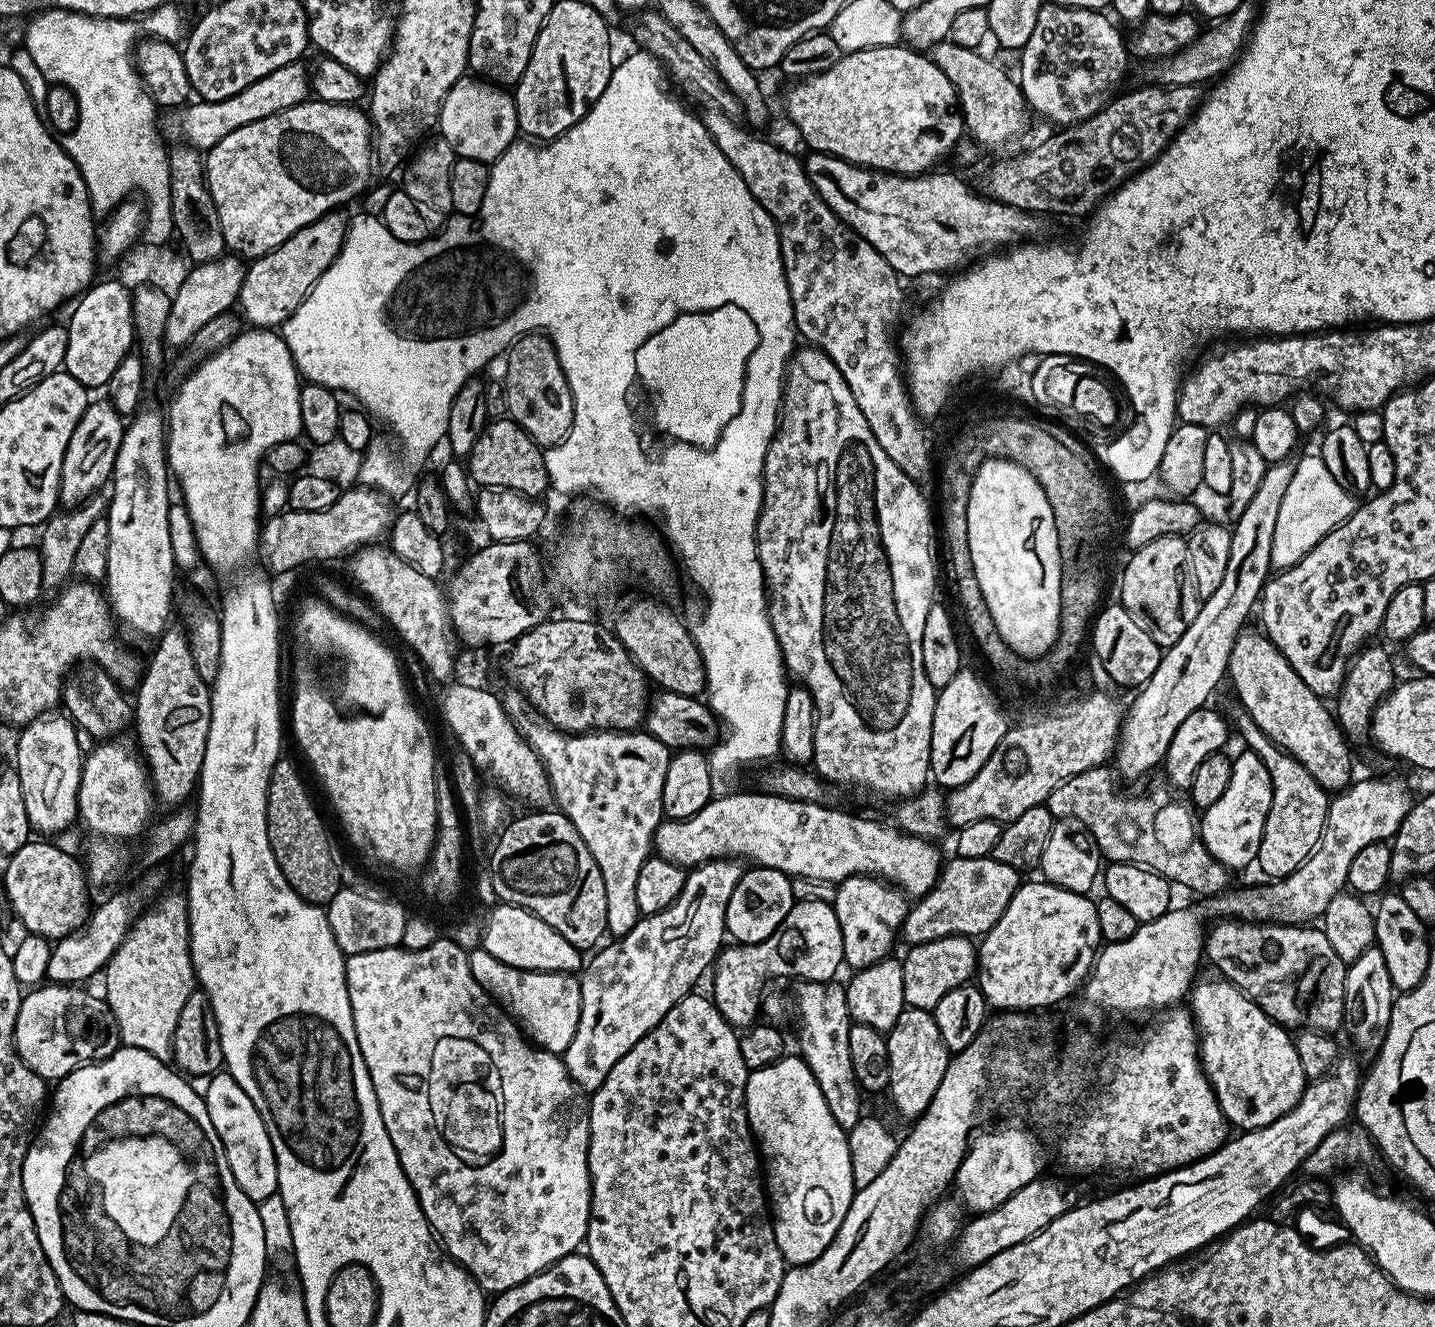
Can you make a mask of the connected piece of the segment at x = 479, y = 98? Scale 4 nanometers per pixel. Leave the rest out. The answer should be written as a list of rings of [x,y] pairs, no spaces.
[[[472,74],[465,75],[440,103],[438,132],[453,147],[457,157],[494,162],[512,145],[520,132],[513,93],[499,84]]]

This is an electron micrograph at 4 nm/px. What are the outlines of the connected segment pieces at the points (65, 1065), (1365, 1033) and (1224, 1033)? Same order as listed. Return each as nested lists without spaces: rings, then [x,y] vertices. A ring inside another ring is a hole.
[[[48,982],[33,987],[29,991],[32,993],[21,999],[14,1030],[16,1053],[46,1082],[59,1082],[75,1068],[113,1056],[121,1047],[107,999],[91,996],[84,990],[80,986]]]
[[[1375,946],[1368,948],[1366,954],[1361,954],[1355,962],[1347,965],[1344,973],[1344,999],[1346,1001],[1346,1029],[1348,1028],[1348,1036],[1352,1039],[1353,1046],[1362,1055],[1368,1056],[1367,1058],[1375,1057],[1388,1033],[1394,999],[1394,989],[1390,982],[1390,970],[1386,970],[1386,958],[1382,958],[1380,948]]]
[[[1197,983],[1190,1003],[1198,1025],[1198,1047],[1204,1074],[1229,1125],[1236,1127],[1237,1124],[1240,1130],[1270,1126],[1270,1122],[1296,1107],[1306,1087],[1298,1050],[1289,1029],[1275,1024],[1234,985],[1219,983]]]

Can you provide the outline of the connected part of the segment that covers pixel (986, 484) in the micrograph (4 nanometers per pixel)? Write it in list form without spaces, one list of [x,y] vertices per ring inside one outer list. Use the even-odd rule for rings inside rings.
[[[1009,458],[986,459],[972,479],[969,492],[970,558],[997,633],[1020,657],[1047,657],[1059,634],[1062,566],[1054,513],[1041,481],[1024,464]]]

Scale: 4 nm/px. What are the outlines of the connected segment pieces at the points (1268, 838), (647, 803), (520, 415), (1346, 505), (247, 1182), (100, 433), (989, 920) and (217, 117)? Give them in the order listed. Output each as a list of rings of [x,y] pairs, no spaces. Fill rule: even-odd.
[[[1237,711],[1234,728],[1240,731],[1244,739],[1243,747],[1247,751],[1255,752],[1266,766],[1272,783],[1272,801],[1270,810],[1266,814],[1266,826],[1262,830],[1262,842],[1258,846],[1255,863],[1265,872],[1265,877],[1279,878],[1289,876],[1298,866],[1308,861],[1309,856],[1320,846],[1320,839],[1324,833],[1324,824],[1328,821],[1329,793],[1316,781],[1288,752],[1284,752],[1272,741],[1259,726],[1250,718],[1246,711]]]
[[[519,694],[504,696],[504,711],[512,717],[533,750],[540,755],[544,768],[548,771],[548,783],[552,786],[552,794],[559,811],[578,830],[582,842],[586,842],[586,850],[598,862],[598,870],[602,870],[602,882],[606,882],[606,926],[607,935],[612,938],[624,936],[642,919],[638,910],[638,873],[642,866],[653,855],[652,836],[660,821],[665,819],[662,806],[662,786],[666,786],[666,770],[670,759],[670,750],[658,738],[654,738],[644,730],[609,730],[607,732],[586,732],[569,734],[538,718],[527,700]]]
[[[544,334],[521,336],[506,353],[508,360],[507,415],[535,444],[551,446],[568,437],[572,425],[572,391],[560,365],[556,347]]]
[[[1312,454],[1302,457],[1301,460],[1297,459],[1295,466],[1294,478],[1290,478],[1286,498],[1282,498],[1282,507],[1278,510],[1278,522],[1274,525],[1274,546],[1270,550],[1270,558],[1273,569],[1276,570],[1293,568],[1306,553],[1318,546],[1322,538],[1326,538],[1326,534],[1330,534],[1330,530],[1337,528],[1354,511],[1354,496],[1334,480],[1319,455]]]
[[[227,1070],[215,1073],[207,1084],[208,1089],[202,1092],[204,1105],[210,1114],[210,1122],[214,1122],[214,1130],[218,1130],[218,1138],[224,1147],[226,1162],[230,1162],[234,1182],[238,1182],[246,1198],[257,1202],[277,1195],[278,1166],[274,1158],[274,1146],[270,1142],[262,1114],[258,1114],[254,1102],[250,1102],[250,1094],[238,1086]]]
[[[93,399],[89,403],[78,426],[74,426],[74,434],[70,434],[70,446],[66,446],[66,454],[62,462],[59,503],[65,509],[78,508],[92,496],[97,495],[103,484],[105,487],[111,481],[114,462],[122,446],[125,427],[125,417],[116,413],[109,400]]]
[[[956,856],[943,865],[939,880],[927,895],[919,897],[909,907],[908,915],[904,917],[902,936],[908,939],[909,945],[925,944],[931,940],[941,940],[947,936],[967,936],[969,938],[983,937],[1002,918],[1006,906],[1010,906],[1010,898],[1020,889],[1021,873],[1014,866],[1006,866],[1006,862],[993,860],[991,856],[982,858],[962,858]]]
[[[303,63],[287,64],[278,70],[274,70],[274,74],[266,74],[266,78],[258,78],[258,82],[250,82],[250,86],[246,86],[246,90],[241,90],[238,94],[234,94],[231,98],[222,98],[222,102],[210,102],[209,100],[200,100],[192,102],[183,110],[177,111],[176,116],[169,126],[167,135],[174,138],[182,138],[183,143],[190,144],[199,150],[207,150],[213,148],[218,141],[226,138],[226,134],[234,134],[234,130],[242,130],[242,126],[250,126],[250,122],[258,122],[262,118],[270,118],[270,114],[278,114],[282,110],[290,110],[290,106],[298,106],[309,99],[310,96],[310,72],[307,67],[303,68]]]

